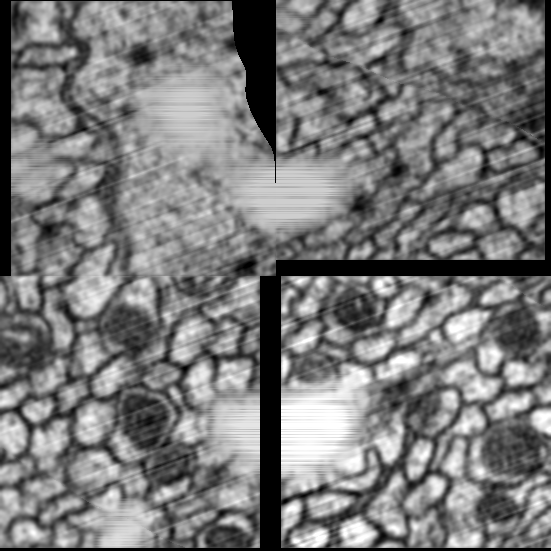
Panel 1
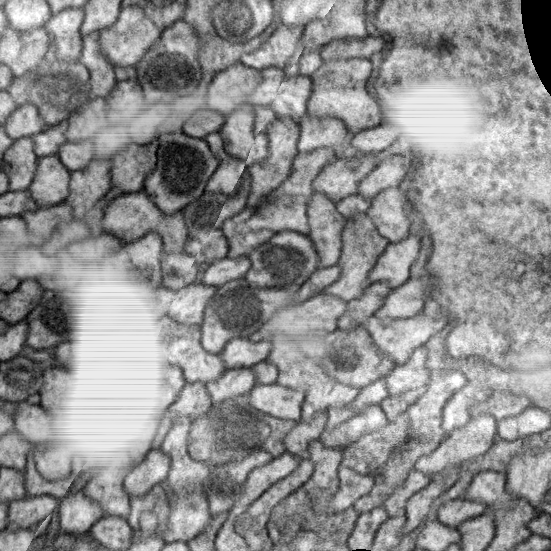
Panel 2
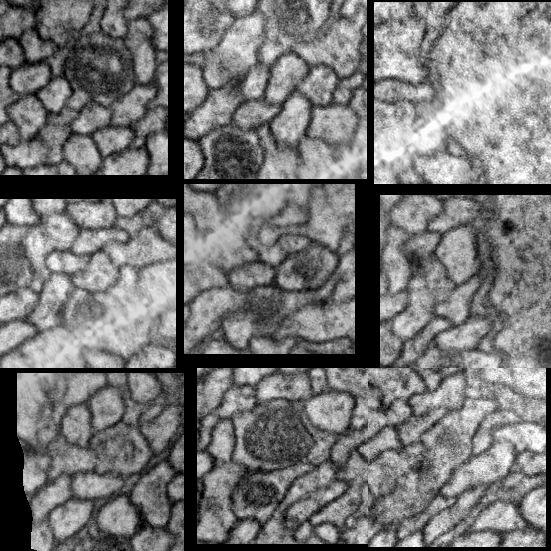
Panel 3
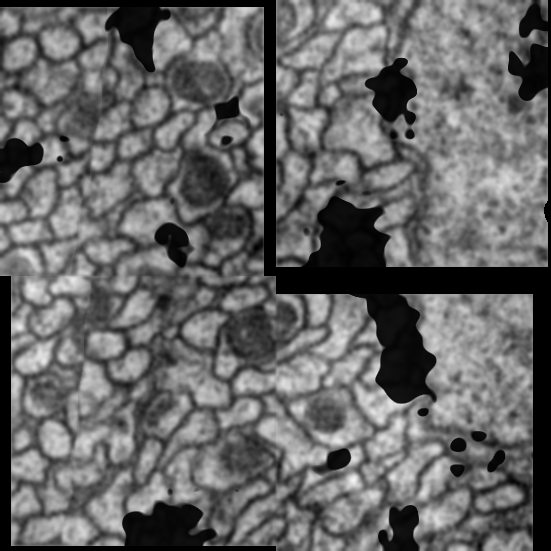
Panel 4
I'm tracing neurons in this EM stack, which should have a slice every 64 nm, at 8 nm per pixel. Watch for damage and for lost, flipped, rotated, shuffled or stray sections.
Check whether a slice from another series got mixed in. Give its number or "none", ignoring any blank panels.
none

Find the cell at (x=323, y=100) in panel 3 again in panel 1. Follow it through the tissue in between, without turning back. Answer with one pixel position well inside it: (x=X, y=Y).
(x=229, y=334)

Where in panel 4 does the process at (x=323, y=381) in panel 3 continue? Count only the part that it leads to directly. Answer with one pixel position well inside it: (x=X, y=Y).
(x=274, y=404)

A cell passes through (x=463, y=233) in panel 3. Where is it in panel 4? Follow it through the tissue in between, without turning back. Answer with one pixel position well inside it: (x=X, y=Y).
(x=393, y=249)

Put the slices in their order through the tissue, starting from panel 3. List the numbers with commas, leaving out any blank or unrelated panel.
3, 1, 2, 4

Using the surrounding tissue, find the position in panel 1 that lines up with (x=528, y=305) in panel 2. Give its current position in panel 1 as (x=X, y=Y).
(x=482, y=20)

